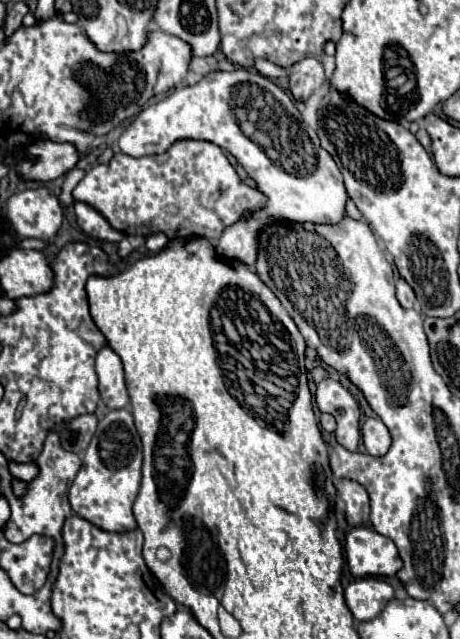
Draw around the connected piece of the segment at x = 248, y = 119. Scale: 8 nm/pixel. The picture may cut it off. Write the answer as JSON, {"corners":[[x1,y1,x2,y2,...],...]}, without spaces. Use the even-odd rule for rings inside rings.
{"corners":[[233,69,233,71,211,71,199,83,177,87,165,99,157,101,155,105,143,109,137,119,123,131,119,137,121,151,131,157,145,157,145,155,159,155,165,153,175,141,183,139,199,139,209,141,221,147,225,153,233,155,237,163,247,171,251,179,257,181,257,189,267,195,267,203,251,213,251,217,241,219,239,223,231,225,215,245,219,257,229,261,239,261,249,267,255,265,257,257,257,235,259,231,273,219,287,219,287,221,311,221,311,223,337,223,345,215,345,201,347,191,343,185,341,171,337,169,331,155,319,145,319,137,315,129,303,123,299,109,289,99,285,91,281,91,273,81,263,77,257,71]]}

